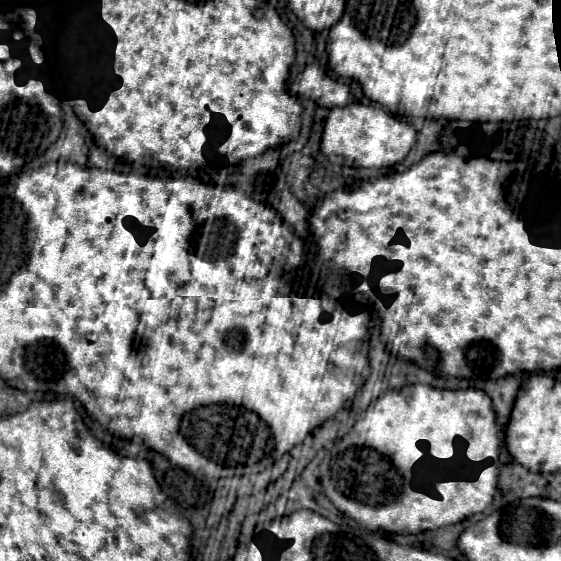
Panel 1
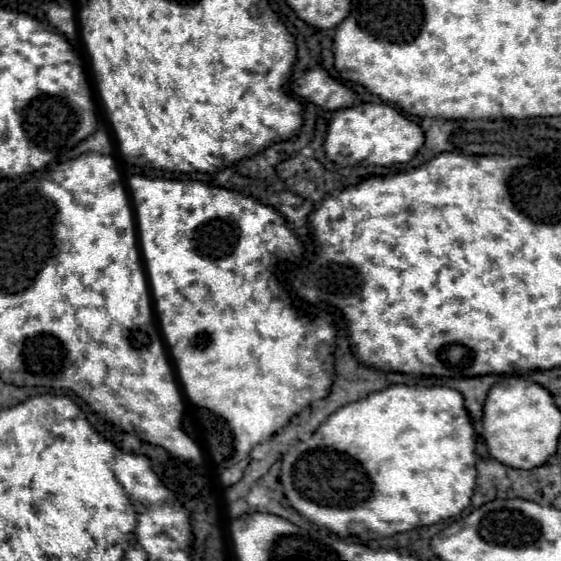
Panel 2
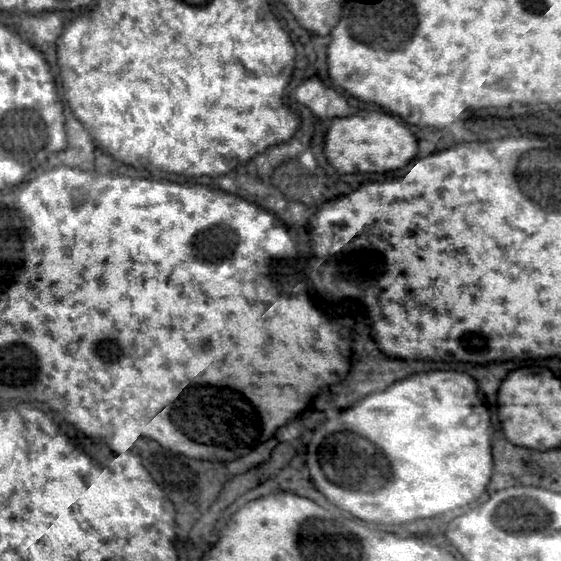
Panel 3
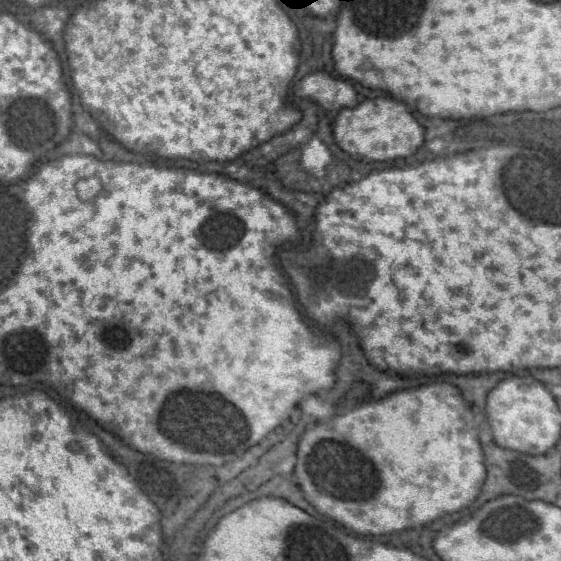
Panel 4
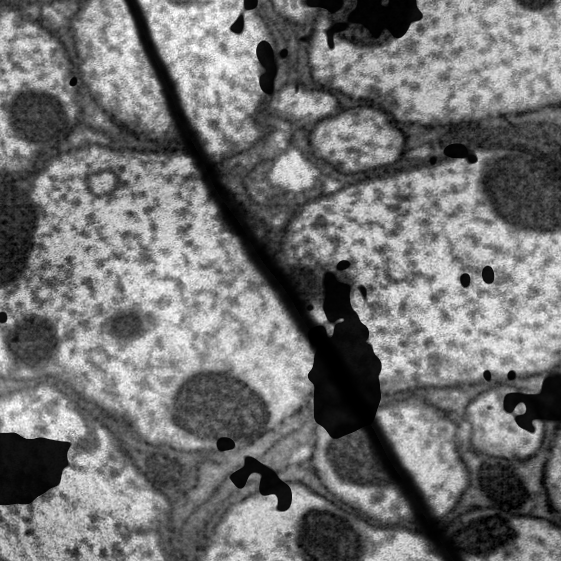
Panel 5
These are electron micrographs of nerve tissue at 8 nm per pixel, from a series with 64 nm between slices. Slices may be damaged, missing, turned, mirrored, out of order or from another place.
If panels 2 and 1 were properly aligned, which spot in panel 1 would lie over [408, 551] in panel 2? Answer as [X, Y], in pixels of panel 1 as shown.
[434, 548]

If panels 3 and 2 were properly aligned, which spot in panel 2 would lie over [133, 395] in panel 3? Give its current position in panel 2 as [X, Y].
[162, 380]

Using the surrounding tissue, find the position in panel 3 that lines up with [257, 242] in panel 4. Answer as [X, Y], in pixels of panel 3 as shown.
[247, 252]

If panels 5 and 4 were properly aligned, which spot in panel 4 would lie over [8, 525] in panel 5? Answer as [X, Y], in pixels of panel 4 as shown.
[2, 529]

